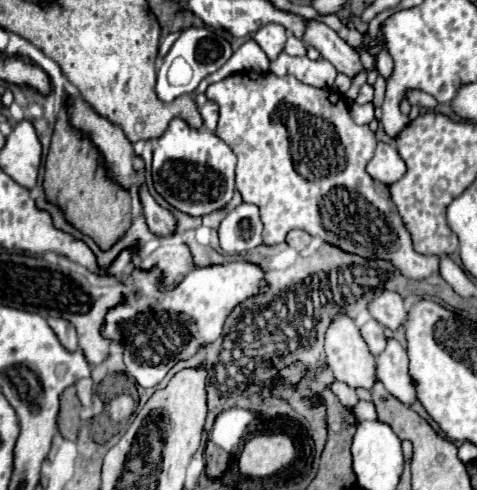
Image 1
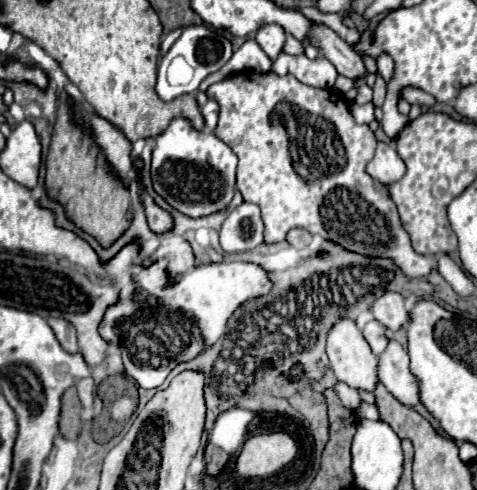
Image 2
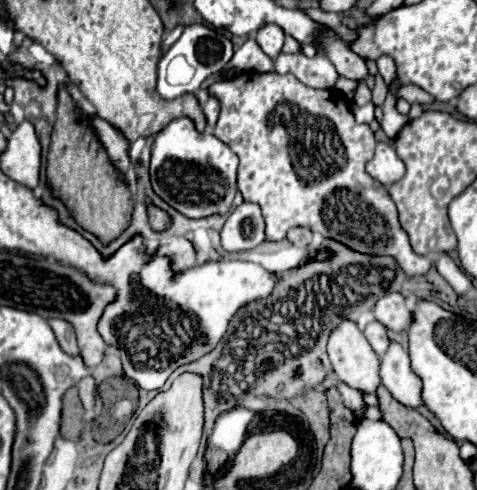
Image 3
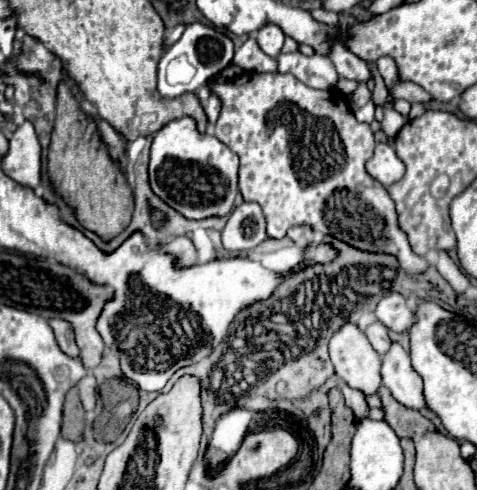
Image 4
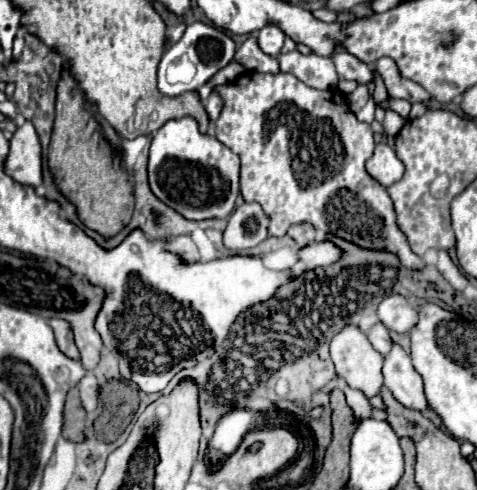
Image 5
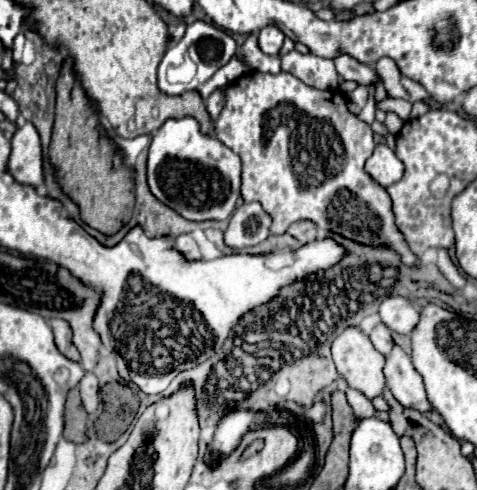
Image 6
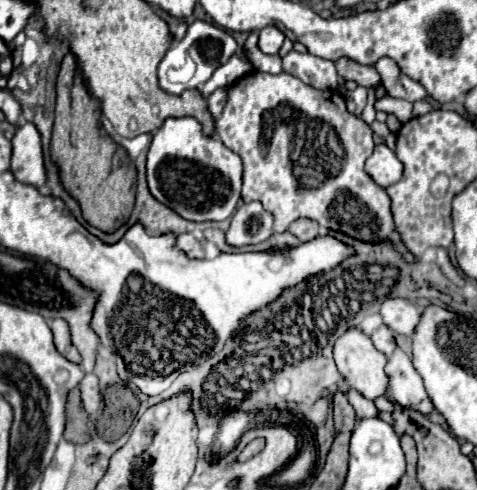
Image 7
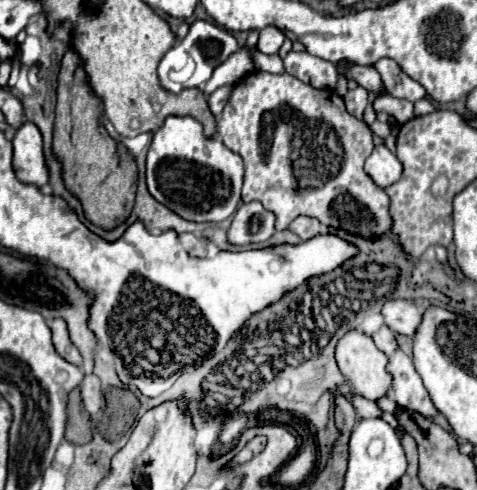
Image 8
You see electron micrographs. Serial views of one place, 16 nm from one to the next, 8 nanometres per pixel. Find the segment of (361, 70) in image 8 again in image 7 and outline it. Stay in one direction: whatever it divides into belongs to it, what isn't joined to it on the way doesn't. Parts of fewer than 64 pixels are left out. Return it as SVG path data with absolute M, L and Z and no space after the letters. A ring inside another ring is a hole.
M338 60L336 62L336 70L340 76L344 76L346 80L354 80L360 86L368 88L368 90L378 90L382 86L380 74L372 68L372 66L362 66L362 64L352 64L350 60Z

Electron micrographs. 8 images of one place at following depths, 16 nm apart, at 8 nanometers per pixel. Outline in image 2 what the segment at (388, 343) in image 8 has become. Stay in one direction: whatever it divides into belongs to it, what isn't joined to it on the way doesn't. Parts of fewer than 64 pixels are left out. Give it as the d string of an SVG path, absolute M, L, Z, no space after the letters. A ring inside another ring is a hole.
M376 320L368 322L368 324L364 326L362 334L364 334L364 338L368 340L368 344L370 344L370 348L372 348L372 352L374 352L374 354L380 354L380 352L384 352L384 348L388 346L386 328L384 328L380 322L376 322Z

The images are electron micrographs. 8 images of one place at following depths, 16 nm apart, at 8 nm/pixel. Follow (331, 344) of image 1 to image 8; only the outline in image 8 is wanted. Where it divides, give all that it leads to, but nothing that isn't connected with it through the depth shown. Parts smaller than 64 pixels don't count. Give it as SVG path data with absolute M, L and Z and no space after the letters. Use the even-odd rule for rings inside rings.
M356 330L348 332L336 346L336 362L338 368L342 370L342 374L350 380L350 386L356 390L356 394L360 394L366 400L380 400L384 398L390 390L392 390L392 376L388 376L388 356L384 352L380 352L380 348L376 348L376 344L372 344L372 338L366 334L360 334Z

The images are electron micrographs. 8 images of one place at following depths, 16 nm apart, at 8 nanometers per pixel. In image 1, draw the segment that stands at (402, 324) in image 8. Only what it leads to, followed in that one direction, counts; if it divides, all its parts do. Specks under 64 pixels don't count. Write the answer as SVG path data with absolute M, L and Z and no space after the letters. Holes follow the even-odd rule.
M380 292L380 296L372 300L368 310L380 324L384 324L390 330L398 330L408 318L404 298L396 292Z

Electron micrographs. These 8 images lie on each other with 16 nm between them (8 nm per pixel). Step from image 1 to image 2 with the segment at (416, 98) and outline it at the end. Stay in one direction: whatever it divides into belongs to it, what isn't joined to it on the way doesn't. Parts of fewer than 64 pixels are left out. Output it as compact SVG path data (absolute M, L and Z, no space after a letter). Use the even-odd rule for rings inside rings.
M408 86L408 88L404 88L402 92L402 98L404 100L408 100L410 104L420 104L420 106L432 106L436 100L430 96L430 94L426 94L424 90L420 90L420 88L412 88L412 86Z

